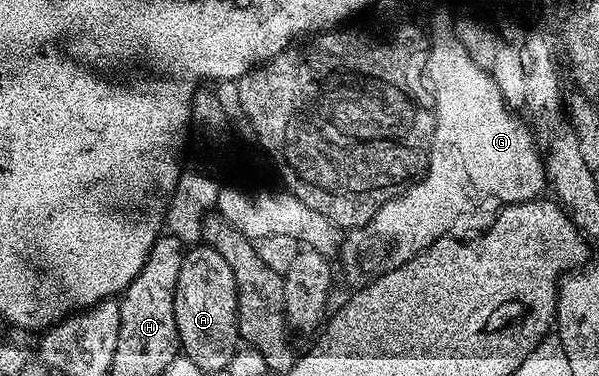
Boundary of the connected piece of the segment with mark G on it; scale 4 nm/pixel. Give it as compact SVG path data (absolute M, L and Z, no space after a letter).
M438 22L438 42L428 42L426 76L434 99L434 142L430 145L430 167L425 178L380 207L367 226L345 235L340 261L358 274L381 276L400 268L400 264L408 264L408 260L424 252L433 242L447 237L454 224L465 216L466 204L470 202L476 206L490 201L497 204L528 202L537 199L542 189L547 189L544 154L534 143L535 131L506 105L496 80L480 68L476 60L466 62L469 52L462 54L464 44L458 46L460 40L454 42L455 39L446 34L446 22Z

